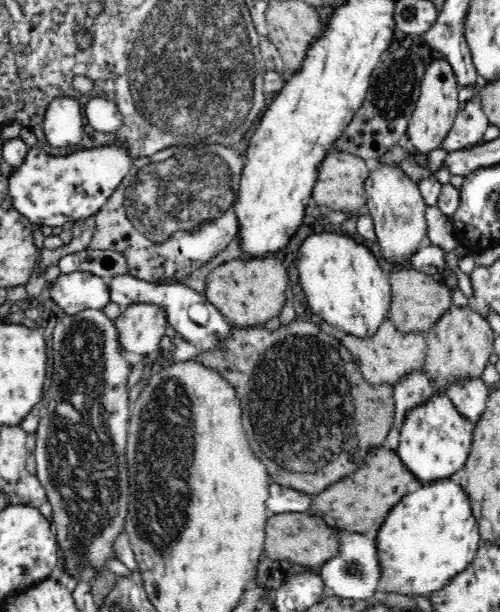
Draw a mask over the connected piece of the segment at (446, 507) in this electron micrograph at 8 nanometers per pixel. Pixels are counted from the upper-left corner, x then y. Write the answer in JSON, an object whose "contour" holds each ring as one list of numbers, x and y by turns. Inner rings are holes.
{"contour":[[446,476,430,481,419,481,413,492,408,492,391,512,377,534,377,547,381,559,381,580,383,591,420,593,427,596,430,592,450,582,450,578,459,574,475,556,477,547,482,542,479,522,473,515,473,505,454,476]]}

